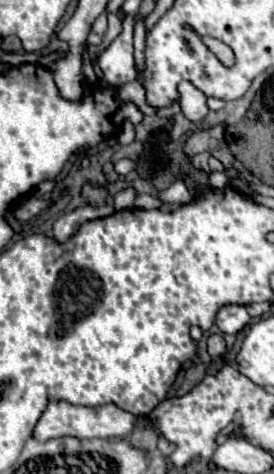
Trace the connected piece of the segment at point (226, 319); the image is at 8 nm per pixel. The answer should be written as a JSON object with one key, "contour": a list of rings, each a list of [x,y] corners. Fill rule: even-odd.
{"contour":[[[226,305],[218,311],[216,323],[222,333],[238,335],[250,323],[250,315],[248,315],[246,307],[242,307],[242,305]]]}

